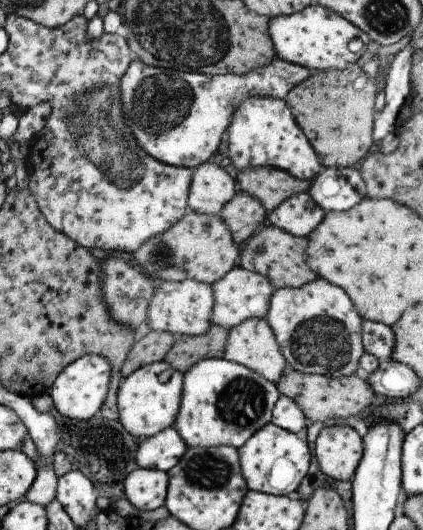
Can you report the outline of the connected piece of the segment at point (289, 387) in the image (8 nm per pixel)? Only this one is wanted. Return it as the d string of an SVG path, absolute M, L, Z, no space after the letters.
M294 369L283 372L277 378L275 387L280 395L293 400L308 422L322 422L330 418L348 418L357 415L362 408L369 405L374 396L373 390L358 375L330 378L316 373L303 373Z

